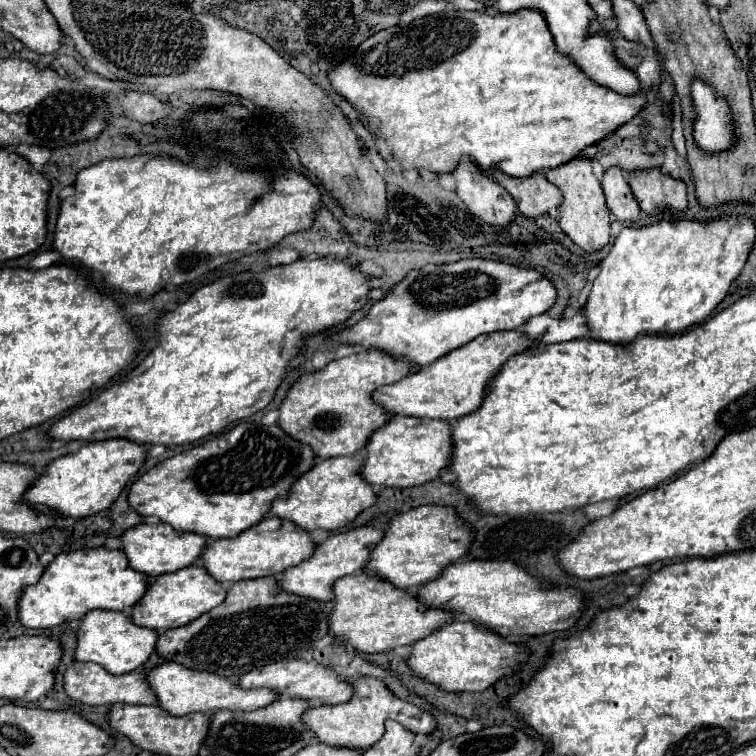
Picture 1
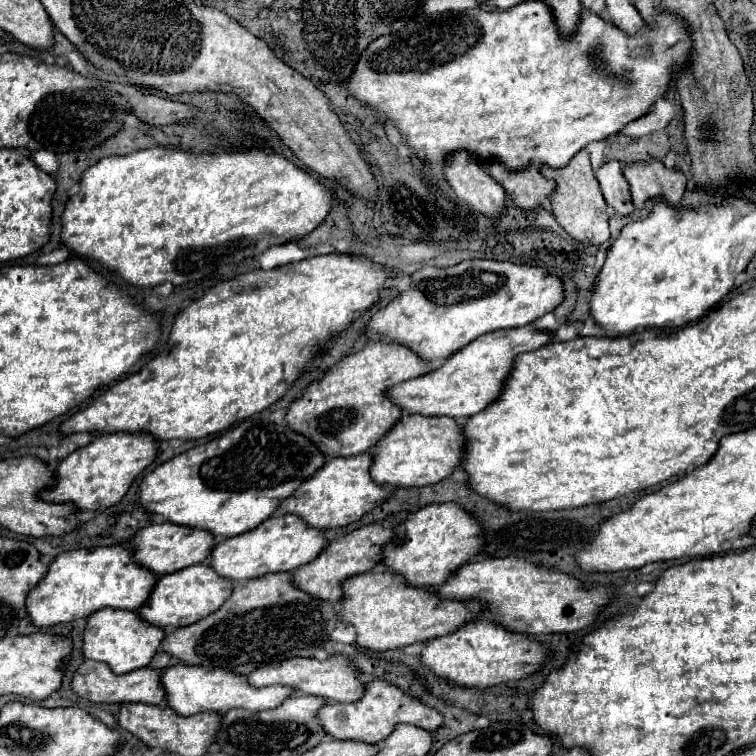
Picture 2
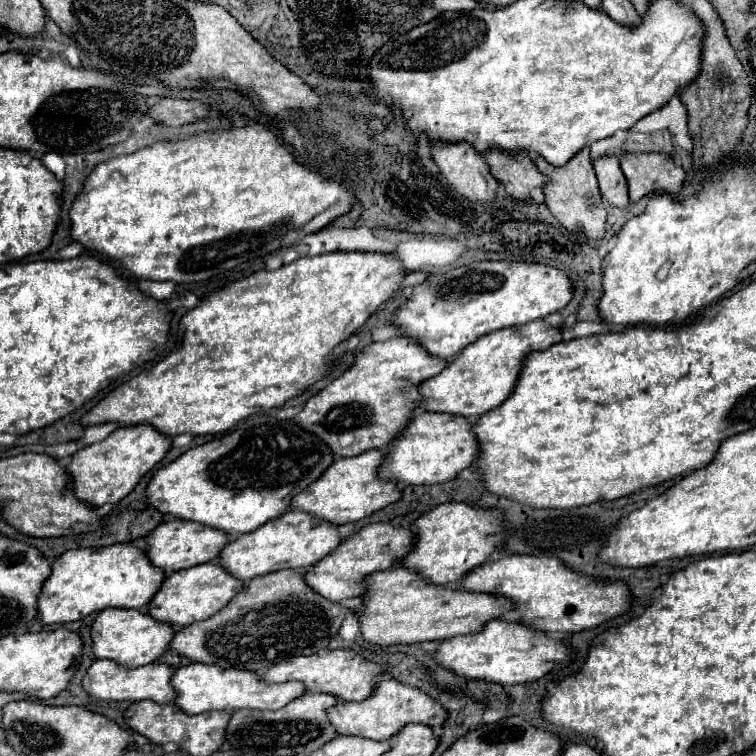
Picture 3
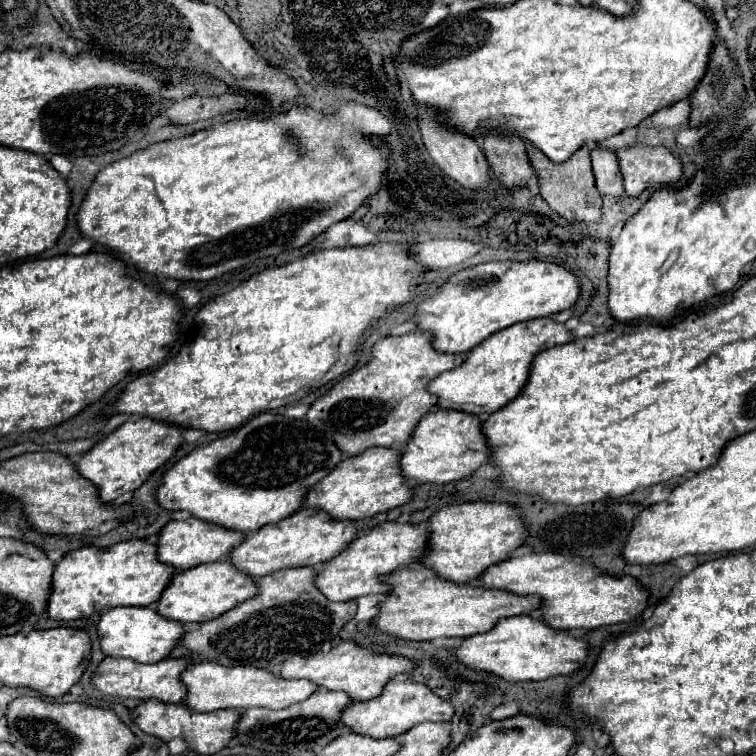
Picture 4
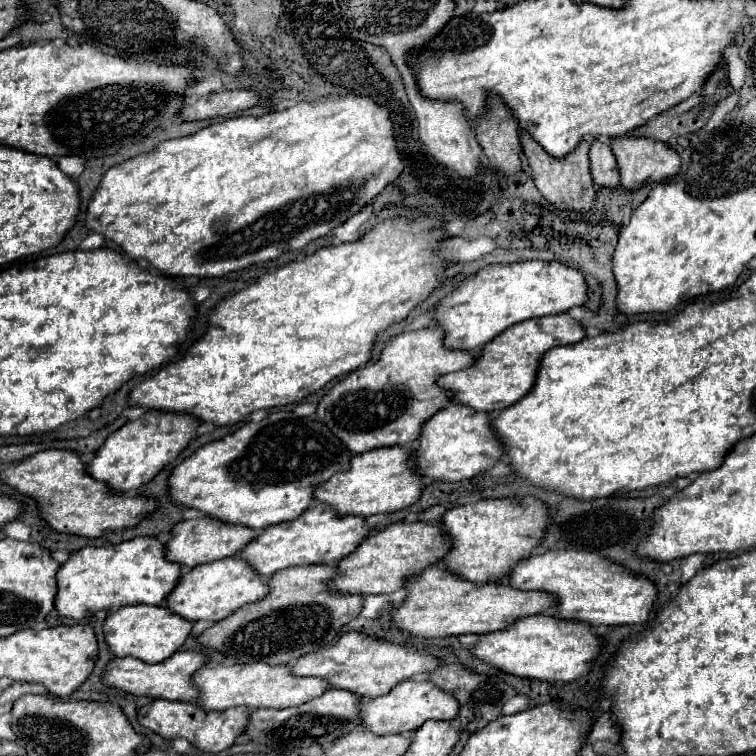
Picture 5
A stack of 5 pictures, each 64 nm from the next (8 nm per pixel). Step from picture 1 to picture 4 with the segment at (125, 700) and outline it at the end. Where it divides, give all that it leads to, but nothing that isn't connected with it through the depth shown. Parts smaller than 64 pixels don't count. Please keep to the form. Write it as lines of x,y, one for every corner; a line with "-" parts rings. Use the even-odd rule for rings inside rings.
106,658
100,662
98,670
92,676
92,684
112,696
122,698
156,698
160,702
184,702
184,684
180,684
180,674
192,664
190,658
166,658
158,664
136,664
134,660
120,660
120,658

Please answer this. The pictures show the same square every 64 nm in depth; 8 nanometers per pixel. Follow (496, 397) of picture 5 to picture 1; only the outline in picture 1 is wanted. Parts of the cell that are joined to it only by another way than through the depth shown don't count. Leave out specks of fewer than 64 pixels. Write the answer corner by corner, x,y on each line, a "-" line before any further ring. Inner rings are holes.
504,330
494,334
482,334
474,338
470,344
452,350
450,354
442,356
440,360
432,362
420,372
406,376
394,384
382,386
374,392
374,400
382,404
388,412
404,414
404,416
418,416
418,418
438,418
438,420
456,420
462,416
472,414
480,408
492,378
498,374
500,366
514,354
524,352
534,342
518,332
518,330

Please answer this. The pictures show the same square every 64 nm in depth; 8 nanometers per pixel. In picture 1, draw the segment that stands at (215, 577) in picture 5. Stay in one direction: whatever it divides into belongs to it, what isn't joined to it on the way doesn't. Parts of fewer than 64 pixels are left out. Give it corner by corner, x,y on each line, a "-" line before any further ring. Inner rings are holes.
188,566
178,572
158,576
154,580
154,584
148,586
148,592
144,594
144,598
132,608
132,620
136,626
154,628
154,630
162,632
162,630
178,628
178,626
184,626
184,624
196,620
204,612
222,604
224,598
226,598
226,586
216,582
206,572
204,566

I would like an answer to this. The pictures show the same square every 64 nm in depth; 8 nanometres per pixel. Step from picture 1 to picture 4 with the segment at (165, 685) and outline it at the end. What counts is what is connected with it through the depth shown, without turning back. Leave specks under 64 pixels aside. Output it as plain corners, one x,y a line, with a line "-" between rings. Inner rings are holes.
198,662
182,674
182,682
188,686
186,704
196,712
214,712
222,708
288,708
292,704
304,702
318,688
310,680
284,680
270,670
252,666
220,666
212,662

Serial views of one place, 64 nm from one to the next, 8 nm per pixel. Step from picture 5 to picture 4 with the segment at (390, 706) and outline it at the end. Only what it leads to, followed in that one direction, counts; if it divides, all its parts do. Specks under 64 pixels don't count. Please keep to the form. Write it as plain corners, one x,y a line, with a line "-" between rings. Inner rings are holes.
392,680
388,682
388,686
384,688
384,692
372,700
366,702
352,702
344,714
342,714
342,722
354,730
356,734
364,734
364,736
372,736
372,738
394,738
400,736
404,732
408,732
408,728
420,724
420,722
448,722
454,716
454,708
448,700
442,700
440,696
436,696
428,686
420,684
420,682
412,682
412,680

